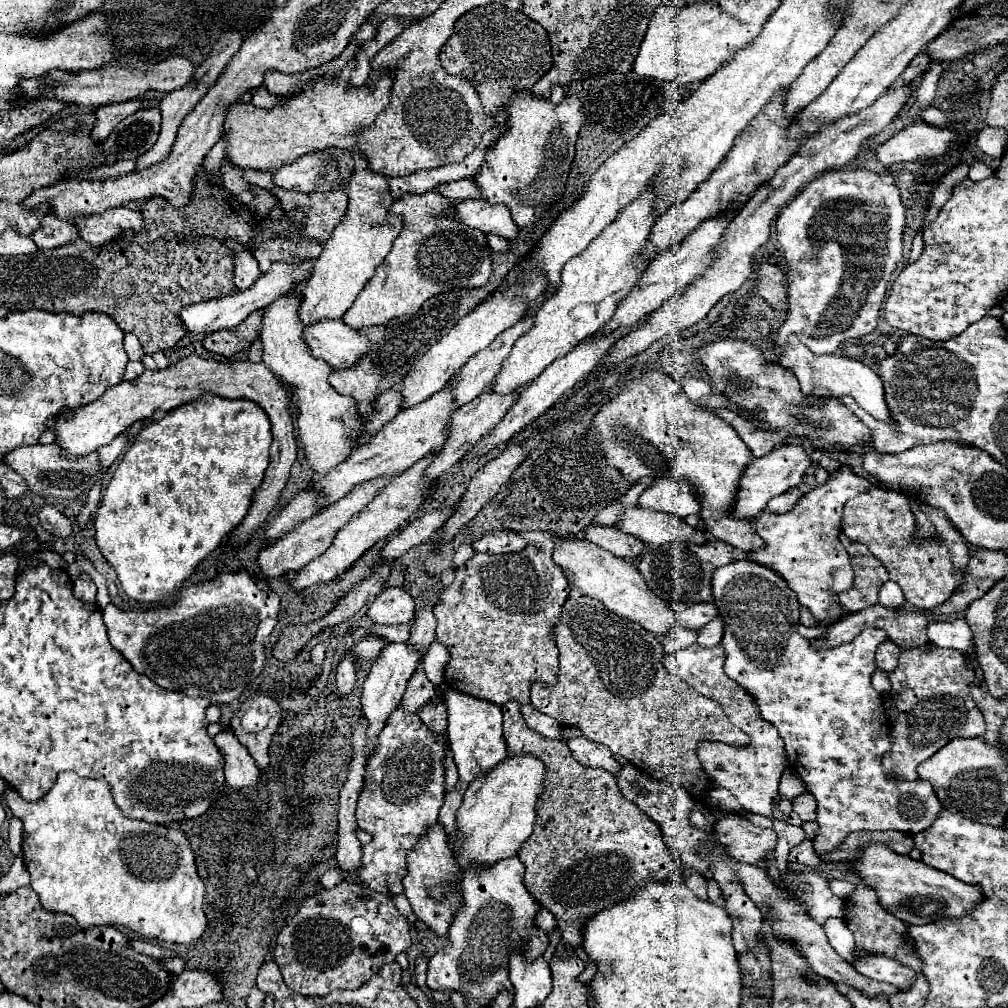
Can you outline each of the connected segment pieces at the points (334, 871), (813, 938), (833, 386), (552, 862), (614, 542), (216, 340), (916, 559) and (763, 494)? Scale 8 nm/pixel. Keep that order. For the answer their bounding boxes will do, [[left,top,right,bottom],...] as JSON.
[[322,866,352,888],[732,862,898,996],[778,334,892,422],[502,700,682,946],[586,524,644,562],[204,312,262,356],[842,486,970,610],[730,446,812,518]]

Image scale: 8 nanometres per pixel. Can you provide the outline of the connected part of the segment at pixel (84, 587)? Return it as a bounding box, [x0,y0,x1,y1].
[72,580,96,604]

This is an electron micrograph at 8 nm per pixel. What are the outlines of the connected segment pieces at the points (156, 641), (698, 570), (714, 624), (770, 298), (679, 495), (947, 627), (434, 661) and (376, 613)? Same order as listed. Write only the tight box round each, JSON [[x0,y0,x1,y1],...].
[[102,572,280,704],[638,540,734,602],[698,618,724,646],[758,262,788,310],[638,476,700,518],[928,620,974,652],[422,642,450,684],[368,588,414,624]]

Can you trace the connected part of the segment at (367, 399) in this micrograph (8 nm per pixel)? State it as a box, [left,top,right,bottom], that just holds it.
[328,358,380,406]

